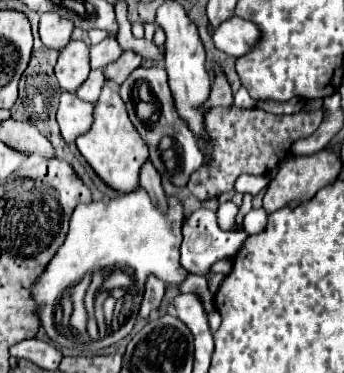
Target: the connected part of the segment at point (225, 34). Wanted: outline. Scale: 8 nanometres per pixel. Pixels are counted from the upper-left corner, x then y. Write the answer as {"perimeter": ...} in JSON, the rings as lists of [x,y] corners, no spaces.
{"perimeter":[[[240,17],[228,19],[212,35],[214,45],[236,59],[238,59],[238,55],[246,55],[250,51],[250,47],[254,47],[258,43],[260,37],[262,37],[260,27],[256,27],[256,23],[250,23]]]}

